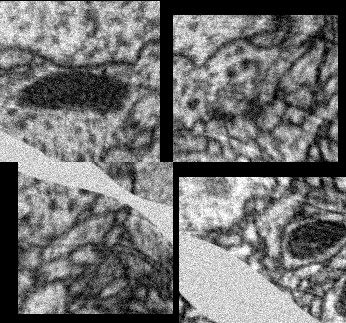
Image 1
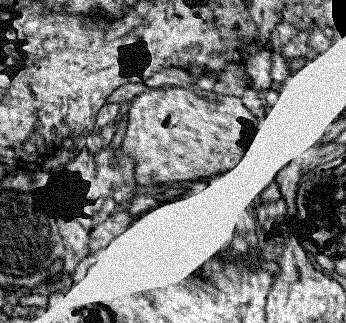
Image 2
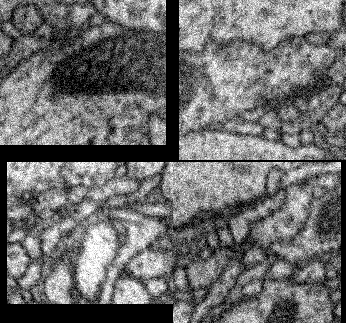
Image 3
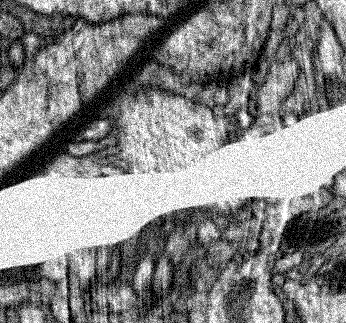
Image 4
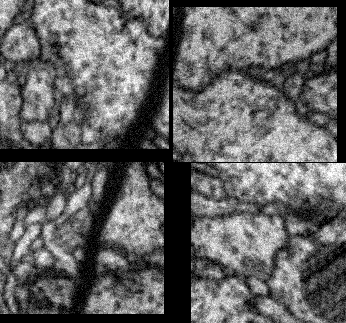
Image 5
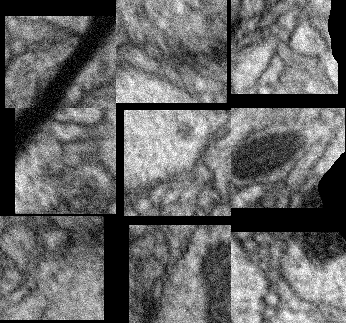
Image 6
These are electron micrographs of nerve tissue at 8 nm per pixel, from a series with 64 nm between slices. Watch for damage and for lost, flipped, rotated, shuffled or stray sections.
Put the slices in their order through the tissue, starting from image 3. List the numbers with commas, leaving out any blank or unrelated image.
3, 1, 6, 4, 2, 5

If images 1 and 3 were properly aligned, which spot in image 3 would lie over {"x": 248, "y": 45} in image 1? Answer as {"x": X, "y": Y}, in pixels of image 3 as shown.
{"x": 305, "y": 41}

